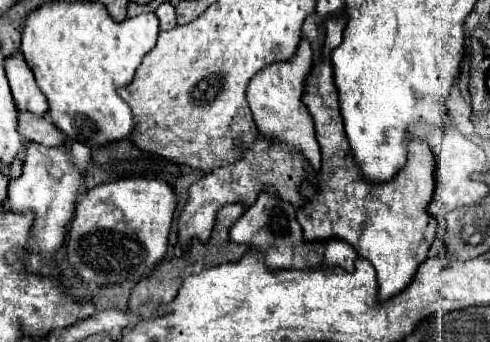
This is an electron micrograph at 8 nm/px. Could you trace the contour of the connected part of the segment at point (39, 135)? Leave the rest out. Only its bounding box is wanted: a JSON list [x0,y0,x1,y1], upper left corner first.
[18,110,64,146]

